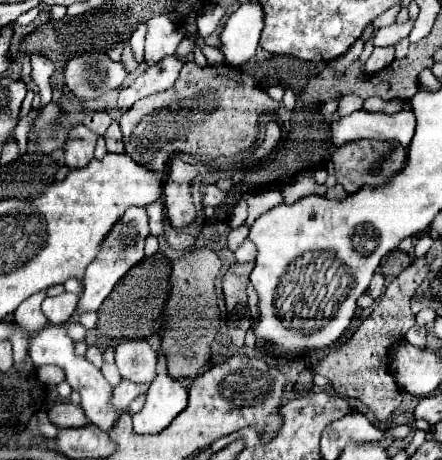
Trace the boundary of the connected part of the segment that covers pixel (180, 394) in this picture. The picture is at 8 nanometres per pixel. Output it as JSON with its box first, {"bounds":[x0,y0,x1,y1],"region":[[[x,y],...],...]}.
{"bounds":[132,349,188,435],"region":[[[158,349],[158,353],[160,353],[160,361],[158,361],[156,377],[146,393],[146,403],[132,417],[136,433],[152,435],[164,431],[188,403],[188,389],[166,373],[162,351]]]}

